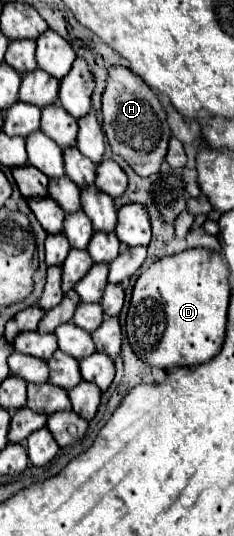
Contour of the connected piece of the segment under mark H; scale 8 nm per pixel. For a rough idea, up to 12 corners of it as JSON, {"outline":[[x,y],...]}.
{"outline":[[122,65],[102,95],[108,143],[140,177],[170,139],[158,95]]}

